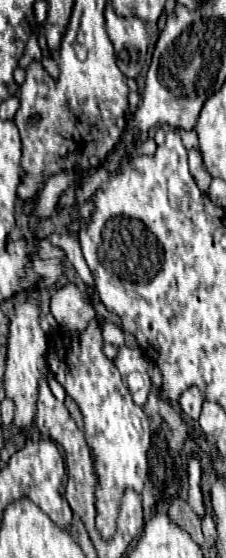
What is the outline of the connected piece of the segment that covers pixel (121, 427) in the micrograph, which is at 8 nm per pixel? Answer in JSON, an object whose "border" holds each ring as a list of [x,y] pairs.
{"border":[[[90,321],[88,329],[76,337],[62,335],[60,343],[48,355],[48,363],[52,363],[56,379],[80,405],[80,411],[84,415],[84,435],[92,449],[94,467],[100,479],[96,529],[104,539],[110,539],[116,531],[116,513],[122,491],[126,487],[142,491],[149,475],[146,453],[151,445],[150,421],[142,407],[132,401],[132,395],[128,393],[128,387],[124,385],[114,361],[104,357],[102,331],[98,321]]]}

